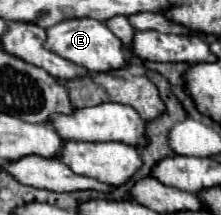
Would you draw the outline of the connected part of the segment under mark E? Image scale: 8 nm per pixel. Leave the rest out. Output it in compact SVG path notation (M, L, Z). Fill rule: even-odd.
M68 19L46 29L46 35L46 47L58 51L58 55L72 63L86 67L90 73L110 73L128 65L122 41L106 27L106 23L100 23L96 19Z

